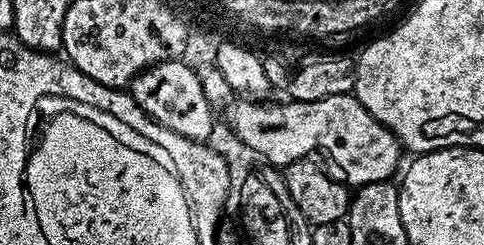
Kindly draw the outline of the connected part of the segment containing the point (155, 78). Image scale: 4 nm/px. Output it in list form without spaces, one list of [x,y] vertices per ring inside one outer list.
[[[182,59],[166,60],[152,68],[144,68],[131,81],[129,91],[143,113],[161,127],[173,130],[190,140],[207,142],[215,128],[216,113],[205,98],[205,90],[197,78],[195,68],[183,63]]]

